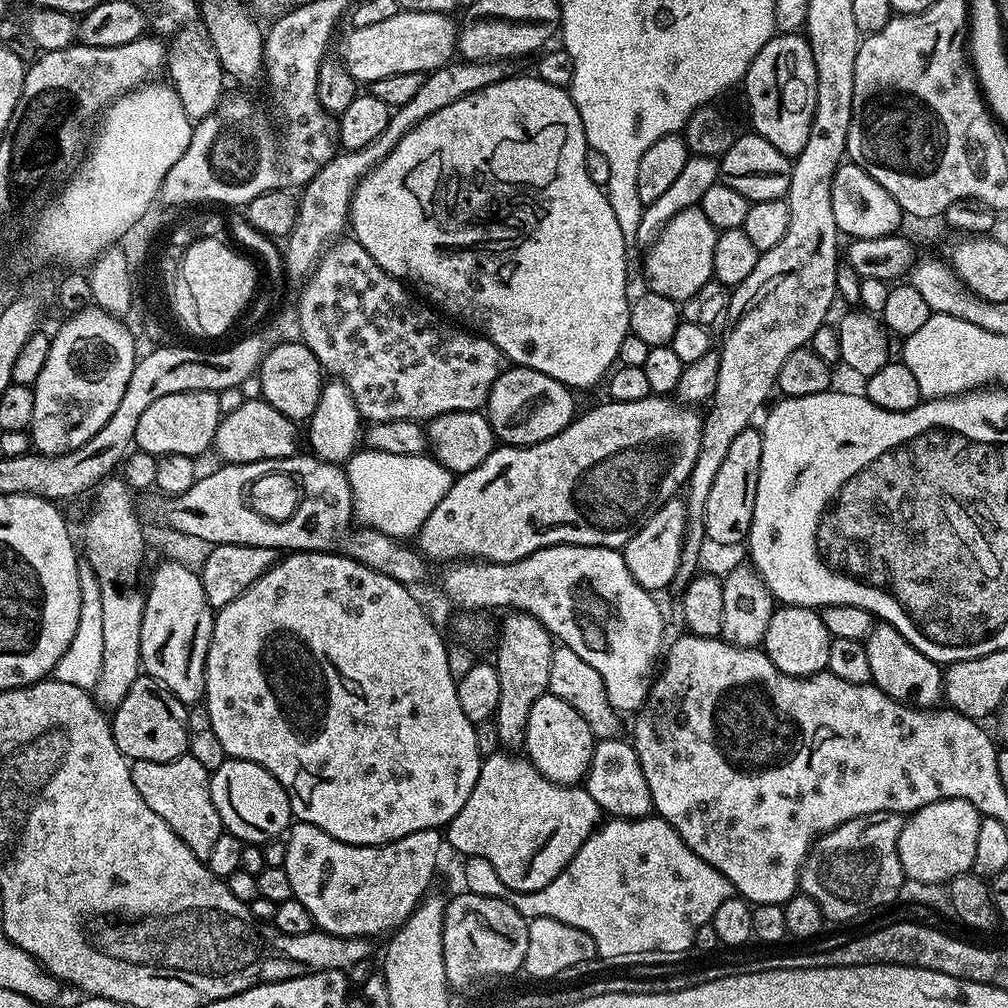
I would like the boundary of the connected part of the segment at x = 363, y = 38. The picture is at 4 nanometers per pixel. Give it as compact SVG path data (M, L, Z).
M400 11L387 22L375 26L352 28L340 48L339 59L358 82L371 82L390 78L390 74L407 72L430 73L453 59L457 51L458 24L451 15L426 14L425 12Z

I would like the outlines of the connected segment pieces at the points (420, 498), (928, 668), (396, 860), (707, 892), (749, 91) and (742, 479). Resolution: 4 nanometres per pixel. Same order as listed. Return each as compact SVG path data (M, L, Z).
M357 450L346 463L348 485L352 491L355 515L361 516L379 535L393 538L415 537L430 510L446 498L454 476L436 458L428 454L407 456L371 450Z
M878 622L864 641L866 659L870 662L872 683L883 690L899 704L907 704L921 710L932 710L941 703L944 694L944 673L941 665L935 664L922 650L918 650L909 640L902 638L892 624Z
M296 822L286 833L283 868L290 878L293 897L306 906L319 931L345 938L373 938L399 928L424 899L440 860L440 844L442 848L442 832L438 828L418 830L389 844L347 844L326 834L326 830L318 830L318 826Z
M649 814L638 820L605 819L596 831L586 838L586 842L582 842L578 854L574 854L572 861L564 867L562 874L558 874L558 878L554 878L554 882L550 882L550 886L537 892L511 893L510 902L514 906L514 910L521 912L528 920L558 918L558 922L566 922L566 926L578 926L578 930L586 930L586 934L590 934L590 938L594 938L597 957L602 961L603 959L620 960L623 956L636 956L639 952L684 952L687 948L691 949L695 945L698 930L704 924L712 923L714 910L718 910L718 906L722 906L722 902L726 902L733 895L732 883L725 876L718 870L714 870L714 866L710 866L710 862L698 858L698 854L694 854L694 850L690 850L690 846L686 846L686 842L682 842L682 838L662 817Z
M777 34L750 62L742 81L748 112L752 115L751 131L766 138L789 158L795 158L810 138L810 122L816 101L816 71L807 39L800 34Z
M749 426L742 430L742 434L735 436L718 474L714 474L714 483L710 485L704 507L704 534L711 543L713 540L724 548L732 548L735 544L743 545L748 539L750 522L754 518L754 498L758 494L763 437L759 427Z

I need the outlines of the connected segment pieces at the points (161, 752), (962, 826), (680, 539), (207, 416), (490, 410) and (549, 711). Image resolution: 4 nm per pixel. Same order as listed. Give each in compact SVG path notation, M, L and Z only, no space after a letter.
M142 674L111 713L114 742L129 761L170 762L188 751L188 708L153 676Z
M939 800L922 806L905 819L902 834L898 838L898 858L902 862L902 870L909 881L917 880L920 884L940 884L961 876L964 872L972 872L974 849L978 842L978 826L982 817L979 810L965 800Z
M683 499L668 500L624 543L622 551L626 566L630 574L634 574L634 582L646 591L659 593L659 588L666 587L676 572L681 571L680 555L684 549L684 532L688 529L688 514L688 506Z
M215 392L166 394L166 398L158 398L158 402L150 402L142 418L138 418L134 444L139 451L149 452L154 457L186 454L193 458L200 458L208 447L209 449L213 447L221 419L218 395Z
M507 367L495 380L488 396L486 414L497 439L506 446L534 445L553 437L575 419L573 391L567 386L529 367Z
M545 694L538 698L538 702L534 702L534 706L530 706L523 747L528 759L546 778L550 778L555 784L576 786L588 775L594 737L586 719L578 714L578 710L574 710L574 706L562 702L562 698Z

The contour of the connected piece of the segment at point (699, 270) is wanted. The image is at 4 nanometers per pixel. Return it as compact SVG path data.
M699 206L674 214L647 251L649 254L644 260L642 276L648 281L648 291L677 302L689 300L698 294L698 290L713 279L717 235L718 229L712 225L710 218L706 218L706 214L702 214Z

